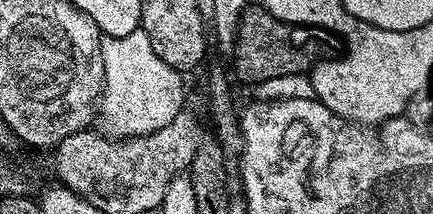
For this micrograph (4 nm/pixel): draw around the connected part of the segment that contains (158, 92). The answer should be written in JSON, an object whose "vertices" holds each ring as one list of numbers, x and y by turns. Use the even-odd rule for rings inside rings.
{"vertices":[[138,28,122,38,105,38,101,43,103,68,105,69,105,85,99,99,99,118,106,122,114,135,126,138,142,138,145,134,154,134,159,128,171,124,175,116,183,109,181,102,185,98,185,86,181,83,182,75,172,70,151,48,144,30]]}

